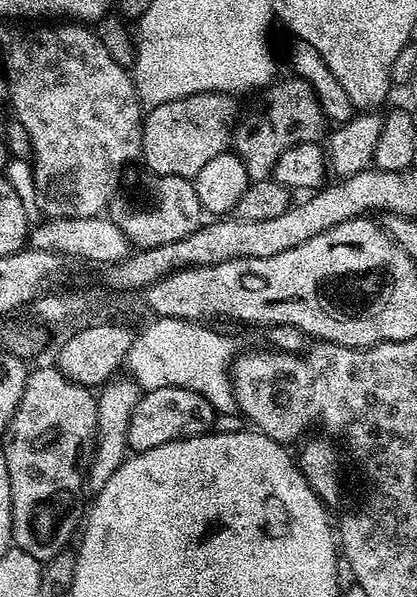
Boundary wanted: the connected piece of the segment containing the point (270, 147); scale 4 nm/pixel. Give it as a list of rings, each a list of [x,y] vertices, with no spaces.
[[[277,79],[269,84],[257,95],[260,97],[256,104],[239,113],[233,127],[230,144],[242,166],[246,166],[249,181],[269,179],[278,158],[282,158],[282,154],[286,154],[290,146],[298,146],[302,142],[317,142],[325,135],[324,111],[314,90],[302,79],[291,79]]]

